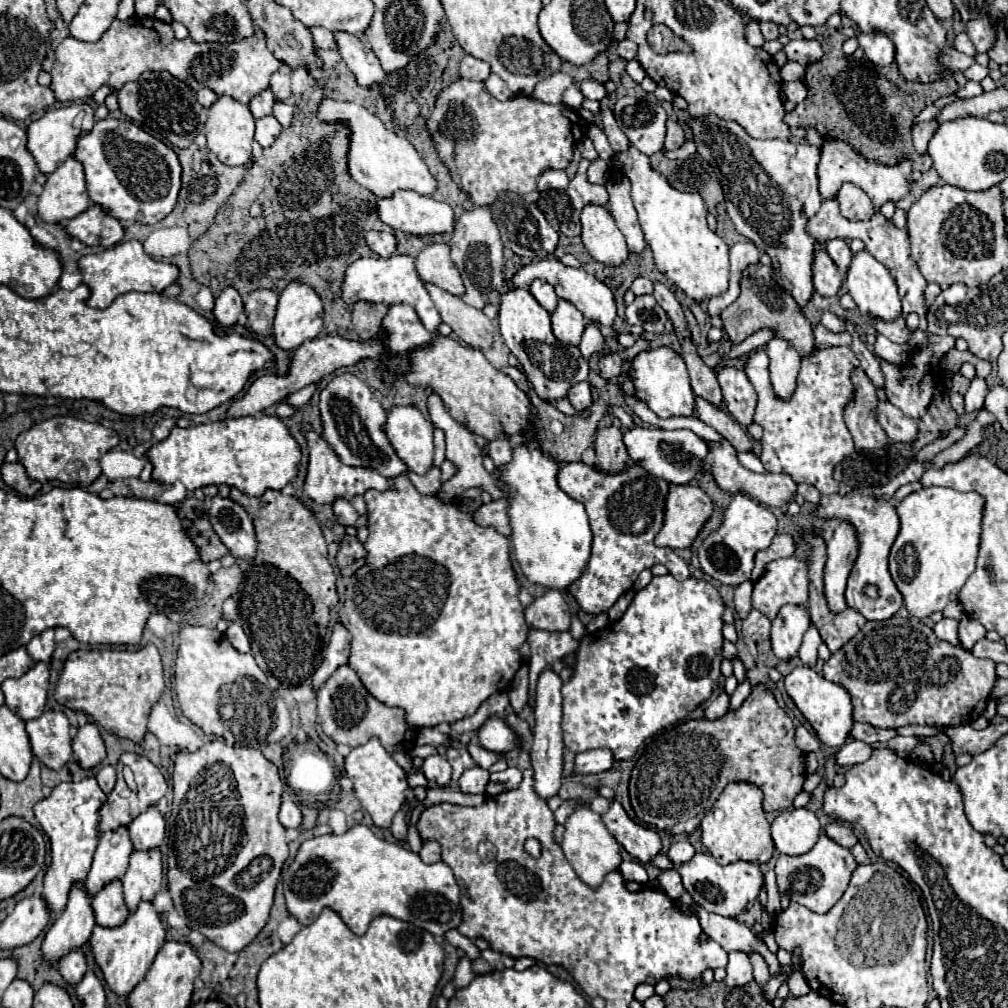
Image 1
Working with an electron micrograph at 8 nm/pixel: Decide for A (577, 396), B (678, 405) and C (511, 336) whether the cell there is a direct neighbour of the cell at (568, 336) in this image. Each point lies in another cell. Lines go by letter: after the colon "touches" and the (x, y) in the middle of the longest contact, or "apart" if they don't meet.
A: apart
B: apart
C: touches (556, 336)

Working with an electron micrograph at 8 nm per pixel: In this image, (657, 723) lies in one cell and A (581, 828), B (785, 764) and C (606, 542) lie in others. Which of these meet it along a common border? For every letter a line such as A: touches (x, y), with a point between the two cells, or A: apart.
A: apart
B: touches (662, 729)
C: touches (677, 578)

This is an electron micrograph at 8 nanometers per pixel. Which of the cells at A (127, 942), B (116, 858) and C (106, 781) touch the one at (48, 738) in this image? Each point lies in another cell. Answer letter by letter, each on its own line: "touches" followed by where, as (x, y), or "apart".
A: apart
B: apart
C: apart

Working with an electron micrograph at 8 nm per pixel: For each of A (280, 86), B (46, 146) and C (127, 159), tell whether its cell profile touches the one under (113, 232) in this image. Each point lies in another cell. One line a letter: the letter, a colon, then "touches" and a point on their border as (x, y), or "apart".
A: apart
B: apart
C: touches (108, 212)

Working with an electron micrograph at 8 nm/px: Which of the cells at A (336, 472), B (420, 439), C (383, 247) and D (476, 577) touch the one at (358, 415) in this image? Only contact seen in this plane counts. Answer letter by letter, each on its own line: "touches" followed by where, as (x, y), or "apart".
A: touches (352, 466)
B: touches (398, 454)
C: apart
D: touches (413, 485)

